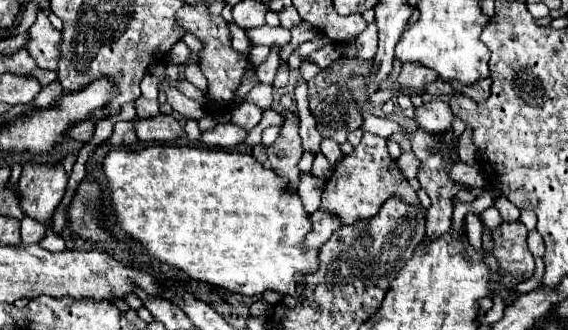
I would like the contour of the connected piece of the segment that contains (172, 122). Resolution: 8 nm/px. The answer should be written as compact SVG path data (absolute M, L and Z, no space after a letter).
M158 115L156 119L134 121L140 141L176 141L182 135L182 125L170 115Z

